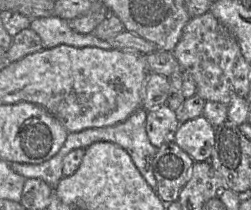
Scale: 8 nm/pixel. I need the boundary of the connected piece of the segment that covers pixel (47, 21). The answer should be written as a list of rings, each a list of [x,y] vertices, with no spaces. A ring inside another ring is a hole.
[[[59,17],[32,18],[30,28],[40,36],[44,49],[50,49],[58,45],[113,49],[108,41],[97,38],[93,33],[80,34],[74,31],[67,20]]]

